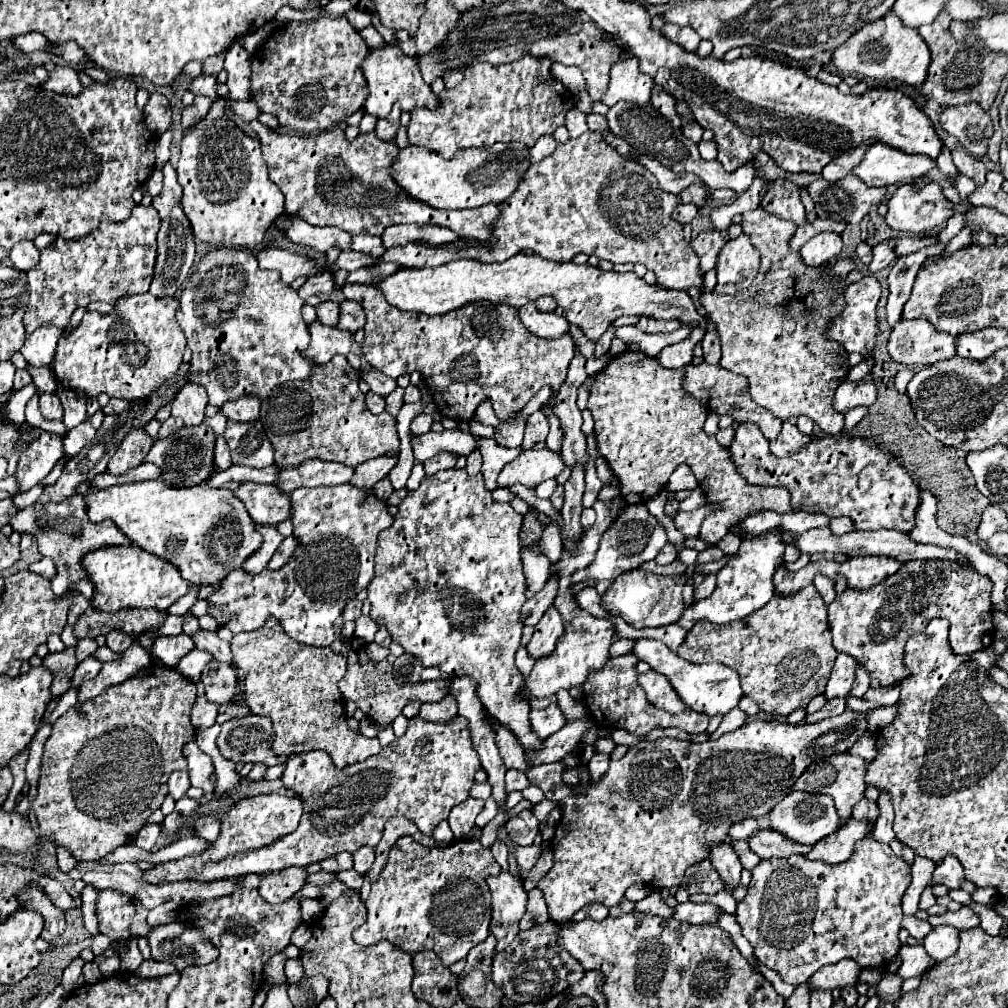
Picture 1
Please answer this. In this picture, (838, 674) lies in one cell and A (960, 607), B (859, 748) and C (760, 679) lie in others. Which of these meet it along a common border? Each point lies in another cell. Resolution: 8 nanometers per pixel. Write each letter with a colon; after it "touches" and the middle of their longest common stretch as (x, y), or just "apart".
A: touches (849, 655)
B: apart
C: touches (830, 673)

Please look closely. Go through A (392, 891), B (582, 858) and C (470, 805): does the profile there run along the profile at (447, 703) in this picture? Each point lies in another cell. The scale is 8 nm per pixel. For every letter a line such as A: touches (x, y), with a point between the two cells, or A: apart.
A: apart
B: apart
C: apart

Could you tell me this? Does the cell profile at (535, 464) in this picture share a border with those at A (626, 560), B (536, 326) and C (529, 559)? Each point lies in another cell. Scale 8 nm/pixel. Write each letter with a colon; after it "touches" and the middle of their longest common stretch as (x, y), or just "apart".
A: apart
B: apart
C: apart

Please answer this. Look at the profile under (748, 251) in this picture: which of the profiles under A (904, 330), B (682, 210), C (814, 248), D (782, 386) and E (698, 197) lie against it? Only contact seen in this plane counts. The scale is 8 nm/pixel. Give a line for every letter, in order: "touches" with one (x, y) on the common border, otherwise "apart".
A: apart
B: apart
C: apart
D: touches (756, 274)
E: apart

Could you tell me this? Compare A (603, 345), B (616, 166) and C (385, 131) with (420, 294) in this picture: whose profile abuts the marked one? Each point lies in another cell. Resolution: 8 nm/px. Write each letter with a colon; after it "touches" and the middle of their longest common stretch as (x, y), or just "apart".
A: touches (603, 333)
B: touches (464, 258)
C: apart

